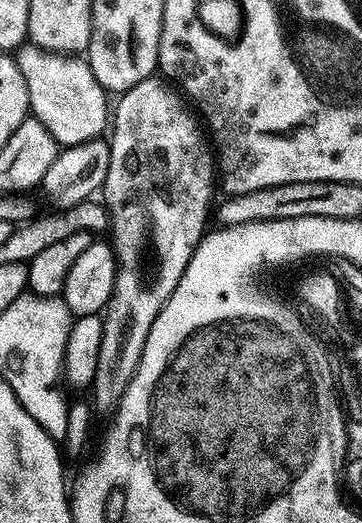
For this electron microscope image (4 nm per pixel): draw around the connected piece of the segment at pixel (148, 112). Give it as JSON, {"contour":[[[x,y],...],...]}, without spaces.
{"contour":[[[157,79],[135,83],[135,87],[120,94],[118,101],[121,102],[117,109],[115,105],[111,117],[113,137],[109,141],[109,166],[103,186],[103,204],[108,213],[108,232],[113,232],[111,244],[117,260],[117,274],[113,294],[109,296],[109,302],[103,310],[99,363],[95,367],[95,379],[91,386],[91,405],[97,411],[112,410],[125,394],[125,388],[137,373],[137,364],[151,331],[151,323],[155,323],[171,291],[179,287],[179,279],[183,279],[183,271],[187,271],[193,250],[207,232],[205,220],[211,217],[209,200],[213,197],[213,189],[215,193],[214,150],[182,94],[165,85],[160,85]]]}

